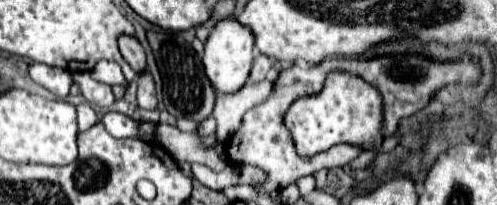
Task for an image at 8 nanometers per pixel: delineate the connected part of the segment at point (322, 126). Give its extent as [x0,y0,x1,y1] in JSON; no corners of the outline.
[284,70,384,156]

